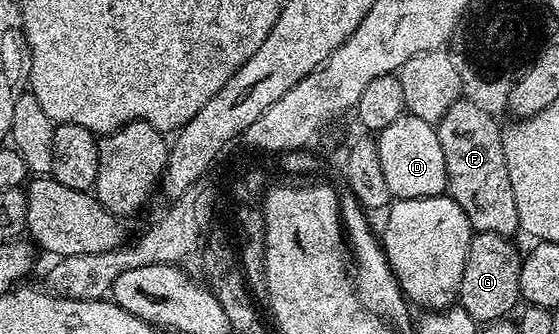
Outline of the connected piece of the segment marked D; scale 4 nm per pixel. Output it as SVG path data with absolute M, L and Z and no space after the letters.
M405 113L393 121L393 125L378 132L377 142L381 153L381 170L385 172L385 182L395 199L425 200L446 192L445 153L441 153L436 124Z

